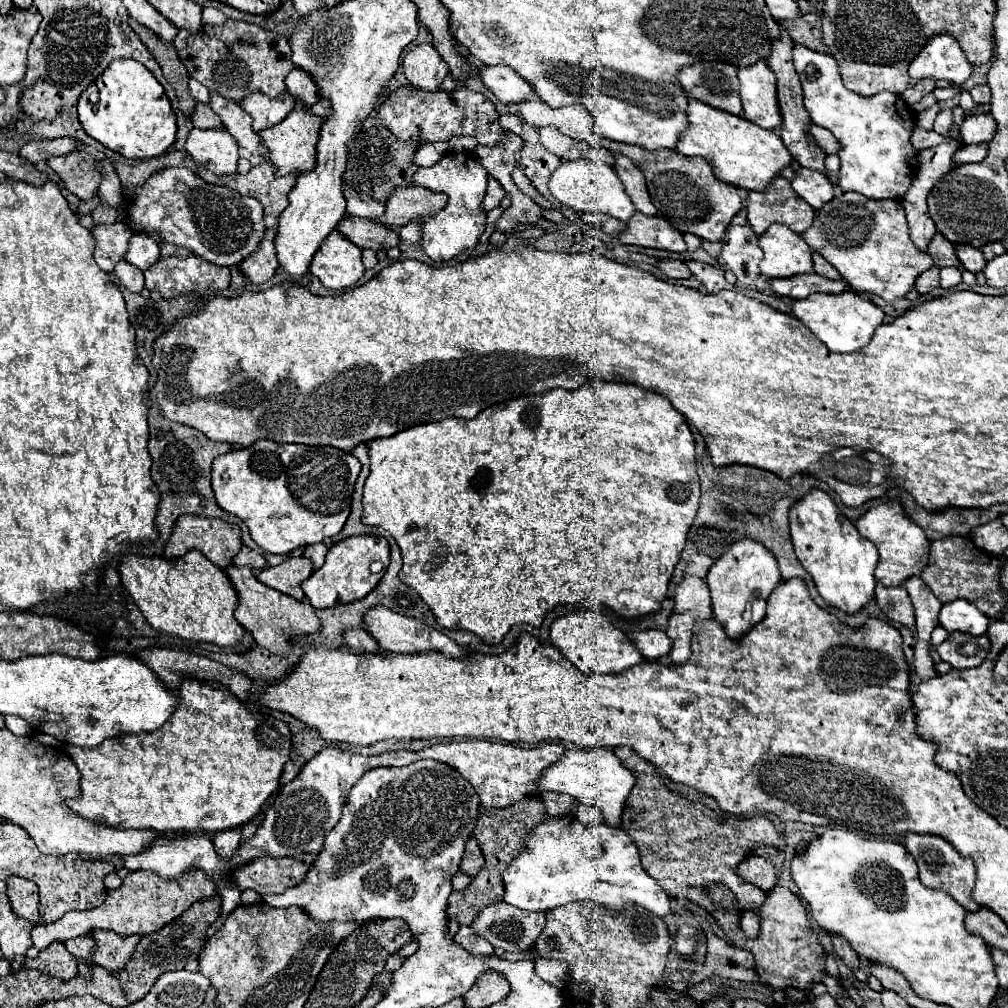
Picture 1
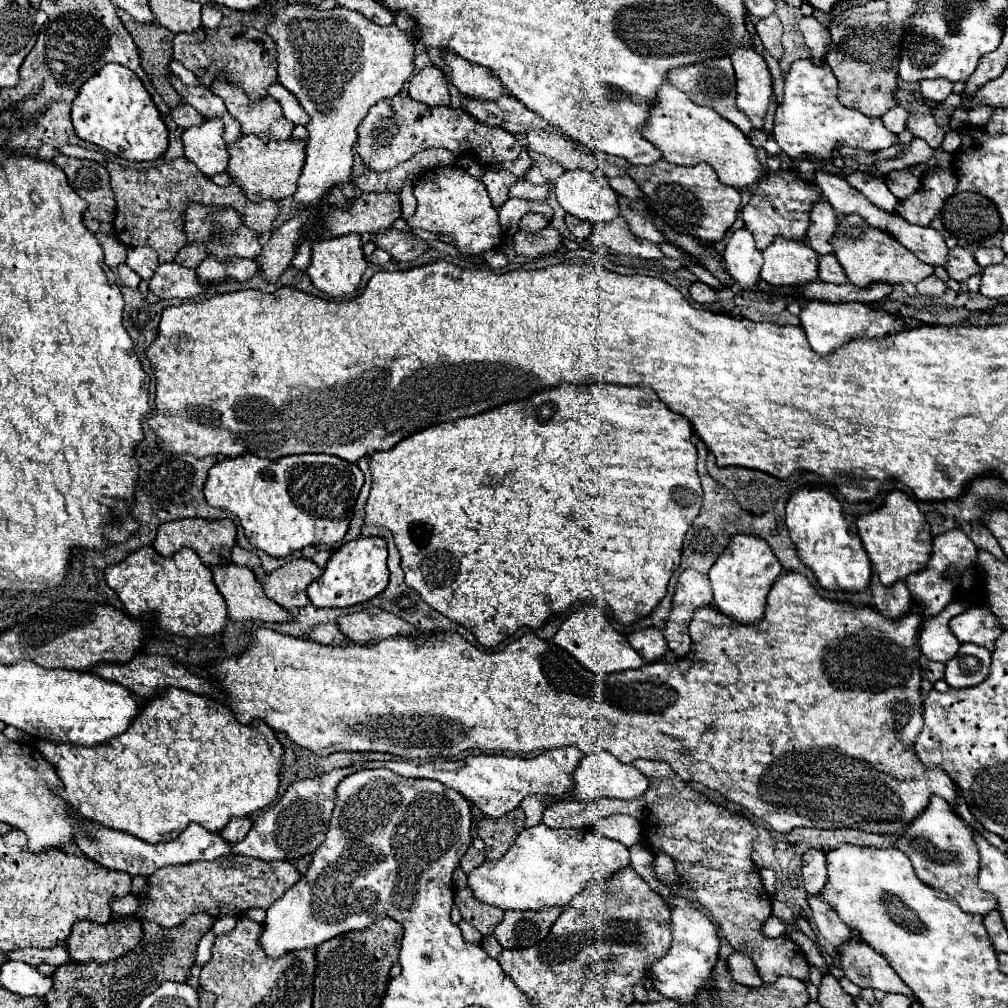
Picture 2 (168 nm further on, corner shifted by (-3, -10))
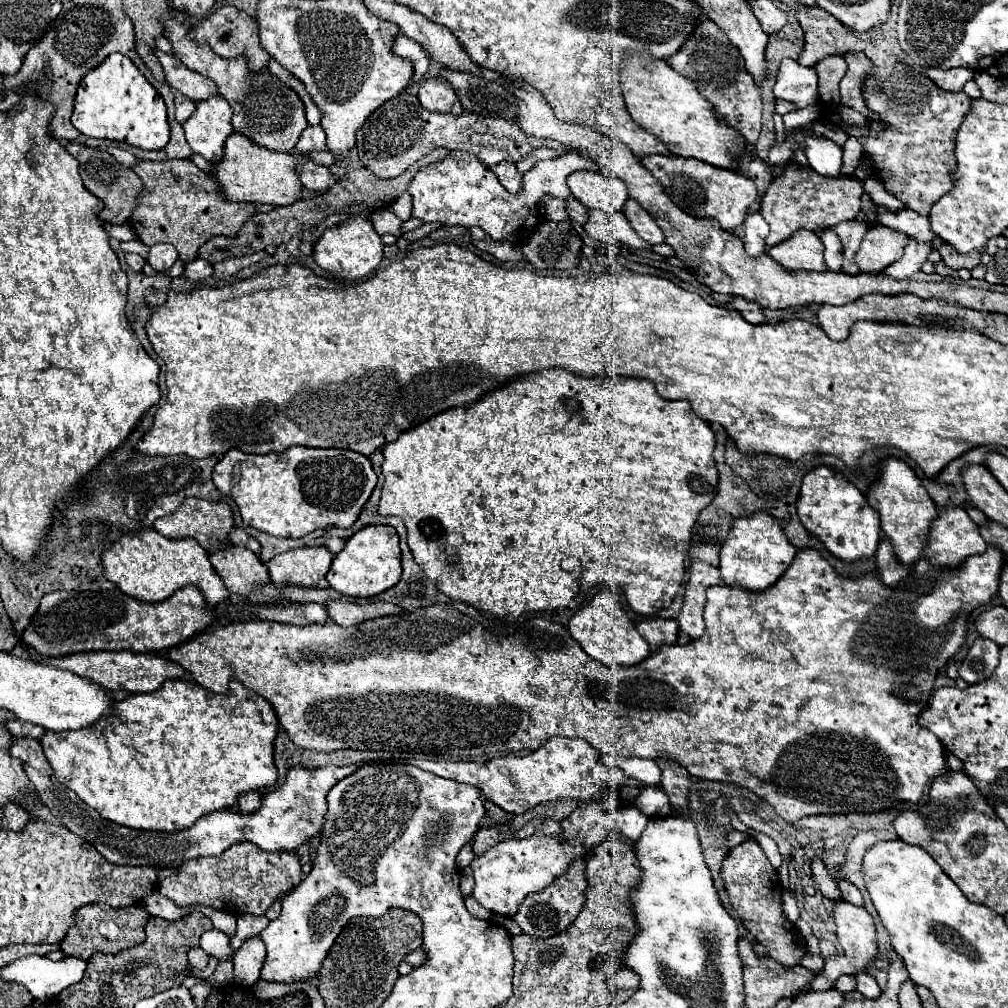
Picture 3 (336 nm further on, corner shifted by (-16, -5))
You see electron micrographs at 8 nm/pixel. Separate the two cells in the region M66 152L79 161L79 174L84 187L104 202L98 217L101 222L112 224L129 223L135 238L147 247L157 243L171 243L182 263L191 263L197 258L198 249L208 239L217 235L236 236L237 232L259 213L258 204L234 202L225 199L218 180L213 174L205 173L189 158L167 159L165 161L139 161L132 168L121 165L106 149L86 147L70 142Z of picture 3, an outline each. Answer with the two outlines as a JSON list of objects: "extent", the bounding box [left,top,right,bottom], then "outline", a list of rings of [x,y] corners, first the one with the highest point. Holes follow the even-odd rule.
[{"extent":[66,142,143,224],"outline":[[[70,142],[66,152],[79,161],[79,174],[84,187],[98,199],[104,202],[104,207],[98,217],[101,222],[123,224],[130,219],[136,206],[136,197],[140,194],[143,184],[130,167],[121,165],[106,149],[86,147]]]},{"extent":[127,158,259,263],"outline":[[[189,158],[167,159],[165,161],[139,161],[134,165],[134,173],[140,178],[143,188],[136,197],[136,206],[130,219],[127,221],[135,238],[147,247],[157,243],[171,243],[182,263],[191,263],[197,258],[198,249],[208,239],[217,235],[236,236],[237,232],[259,213],[258,204],[250,202],[234,202],[225,199],[218,180],[213,174],[205,173]]]}]

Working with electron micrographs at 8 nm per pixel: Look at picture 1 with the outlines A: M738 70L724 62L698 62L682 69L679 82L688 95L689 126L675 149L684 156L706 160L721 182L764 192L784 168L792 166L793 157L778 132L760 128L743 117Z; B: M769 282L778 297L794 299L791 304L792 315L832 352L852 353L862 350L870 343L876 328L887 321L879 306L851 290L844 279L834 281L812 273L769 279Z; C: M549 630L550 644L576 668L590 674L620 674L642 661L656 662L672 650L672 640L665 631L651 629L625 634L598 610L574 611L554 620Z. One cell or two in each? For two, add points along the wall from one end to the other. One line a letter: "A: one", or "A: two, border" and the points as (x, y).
A: two, border (688, 95), (704, 101), (713, 107), (736, 115), (742, 115)
B: two, border (849, 288), (840, 293), (812, 292), (803, 298), (794, 300)
C: two, border (626, 634), (628, 640), (639, 652), (643, 660)

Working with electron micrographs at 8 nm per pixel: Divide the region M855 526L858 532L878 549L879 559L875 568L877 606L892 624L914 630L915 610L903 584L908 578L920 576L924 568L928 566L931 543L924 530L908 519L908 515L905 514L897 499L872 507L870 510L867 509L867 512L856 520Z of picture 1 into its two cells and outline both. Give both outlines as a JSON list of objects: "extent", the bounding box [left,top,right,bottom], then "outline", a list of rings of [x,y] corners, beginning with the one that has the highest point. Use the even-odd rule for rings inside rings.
[{"extent":[855,499,931,588],"outline":[[[897,499],[867,509],[867,512],[856,520],[855,526],[858,532],[878,549],[879,559],[875,568],[875,577],[880,585],[887,588],[903,587],[906,579],[920,576],[928,566],[931,543],[924,530],[908,519]]]},{"extent":[875,583,915,629],"outline":[[[877,583],[875,602],[889,622],[898,627],[915,629],[915,610],[906,589],[900,586],[887,588]]]}]

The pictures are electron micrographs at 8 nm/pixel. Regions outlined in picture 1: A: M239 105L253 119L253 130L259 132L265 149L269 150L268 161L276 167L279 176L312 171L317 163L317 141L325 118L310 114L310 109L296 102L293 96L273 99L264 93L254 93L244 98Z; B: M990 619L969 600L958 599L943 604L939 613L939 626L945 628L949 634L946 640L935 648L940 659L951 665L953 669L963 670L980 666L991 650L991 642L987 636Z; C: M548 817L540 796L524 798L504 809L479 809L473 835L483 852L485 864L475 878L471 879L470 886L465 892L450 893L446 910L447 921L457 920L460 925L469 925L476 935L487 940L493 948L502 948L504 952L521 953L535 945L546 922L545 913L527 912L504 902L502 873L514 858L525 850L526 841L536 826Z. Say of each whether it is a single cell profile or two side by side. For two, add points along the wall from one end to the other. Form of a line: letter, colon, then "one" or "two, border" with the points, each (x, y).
A: two, border (296, 102), (294, 107), (280, 121), (273, 125), (268, 125), (259, 133)
B: two, border (949, 633), (958, 630), (967, 631), (974, 635), (986, 634)
C: two, border (502, 901), (500, 900), (484, 907), (469, 925)

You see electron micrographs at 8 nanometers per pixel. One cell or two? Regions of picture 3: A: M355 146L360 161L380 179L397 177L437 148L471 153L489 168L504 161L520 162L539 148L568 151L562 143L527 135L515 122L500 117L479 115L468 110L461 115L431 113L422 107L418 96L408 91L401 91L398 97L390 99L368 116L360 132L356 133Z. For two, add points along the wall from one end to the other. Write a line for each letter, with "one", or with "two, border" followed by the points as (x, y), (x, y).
A: one

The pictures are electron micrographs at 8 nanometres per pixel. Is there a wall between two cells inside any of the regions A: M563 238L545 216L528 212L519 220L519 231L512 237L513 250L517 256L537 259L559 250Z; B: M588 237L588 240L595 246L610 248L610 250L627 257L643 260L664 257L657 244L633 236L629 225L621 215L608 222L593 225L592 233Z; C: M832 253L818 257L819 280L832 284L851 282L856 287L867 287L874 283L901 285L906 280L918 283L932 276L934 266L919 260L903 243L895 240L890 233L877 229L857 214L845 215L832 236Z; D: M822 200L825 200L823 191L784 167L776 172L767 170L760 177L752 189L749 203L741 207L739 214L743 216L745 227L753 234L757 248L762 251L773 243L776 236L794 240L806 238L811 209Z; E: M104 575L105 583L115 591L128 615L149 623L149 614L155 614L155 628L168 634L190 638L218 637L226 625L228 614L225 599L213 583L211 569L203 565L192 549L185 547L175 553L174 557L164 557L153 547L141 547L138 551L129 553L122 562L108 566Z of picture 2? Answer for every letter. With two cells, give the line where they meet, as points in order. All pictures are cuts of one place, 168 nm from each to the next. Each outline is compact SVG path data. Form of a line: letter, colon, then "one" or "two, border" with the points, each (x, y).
A: two, border (550, 225), (536, 231), (519, 229)
B: one
C: two, border (833, 252), (841, 267), (848, 281)
D: one
E: one

